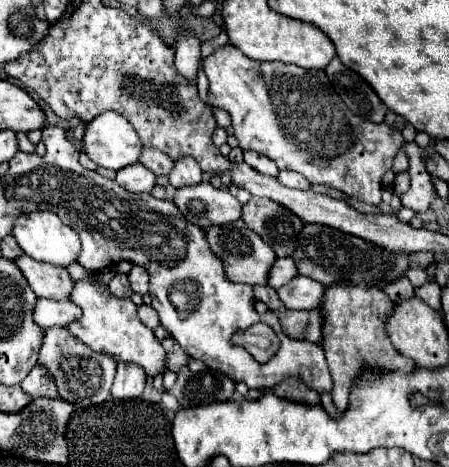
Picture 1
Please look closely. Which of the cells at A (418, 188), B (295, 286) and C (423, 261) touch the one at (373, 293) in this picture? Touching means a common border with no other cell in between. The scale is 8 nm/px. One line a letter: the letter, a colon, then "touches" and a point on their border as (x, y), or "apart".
A: apart
B: touches (321, 298)
C: apart

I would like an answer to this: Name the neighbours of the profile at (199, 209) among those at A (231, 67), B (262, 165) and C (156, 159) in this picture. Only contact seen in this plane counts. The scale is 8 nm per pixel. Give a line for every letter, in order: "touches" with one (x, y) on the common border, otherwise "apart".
A: apart
B: apart
C: apart

